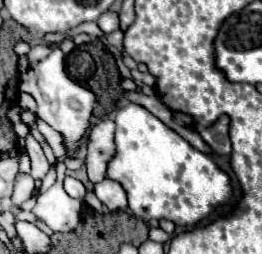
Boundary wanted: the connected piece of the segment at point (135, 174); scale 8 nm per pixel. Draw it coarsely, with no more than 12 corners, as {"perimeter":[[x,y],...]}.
{"perimeter":[[145,107],[115,117],[135,217],[193,227],[229,177]]}

